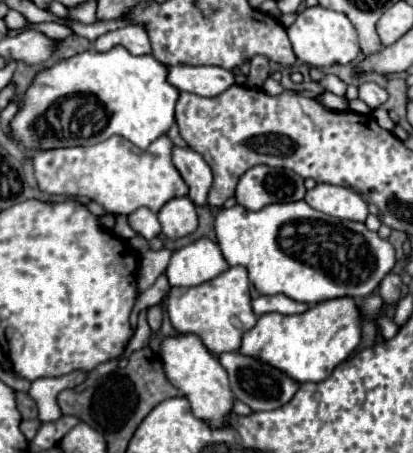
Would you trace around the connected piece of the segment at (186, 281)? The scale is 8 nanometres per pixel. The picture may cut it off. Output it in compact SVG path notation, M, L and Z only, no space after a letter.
M201 237L181 249L175 249L165 273L171 287L195 287L211 281L227 269L229 263L225 261L219 245L207 237Z

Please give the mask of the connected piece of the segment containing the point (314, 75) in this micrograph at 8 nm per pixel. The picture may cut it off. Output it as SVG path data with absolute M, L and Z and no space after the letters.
M311 69L311 79L317 81L321 87L325 87L325 91L331 91L335 95L345 95L347 85L339 77L335 77L335 75L325 75L319 69Z

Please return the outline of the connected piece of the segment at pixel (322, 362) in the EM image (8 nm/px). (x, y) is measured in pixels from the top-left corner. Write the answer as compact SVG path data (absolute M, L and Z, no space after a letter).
M351 297L329 299L313 305L299 315L267 313L261 315L251 331L243 333L239 353L259 359L297 383L319 383L331 375L331 371L345 361L361 341L361 317L359 307Z

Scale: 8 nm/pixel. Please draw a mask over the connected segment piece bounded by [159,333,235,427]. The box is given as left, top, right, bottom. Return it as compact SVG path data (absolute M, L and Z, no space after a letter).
M177 333L175 337L165 337L161 341L159 353L167 379L171 379L171 385L181 389L181 393L189 399L195 417L221 427L225 423L223 415L231 413L235 397L229 387L227 371L223 371L217 355L213 355L195 333Z

